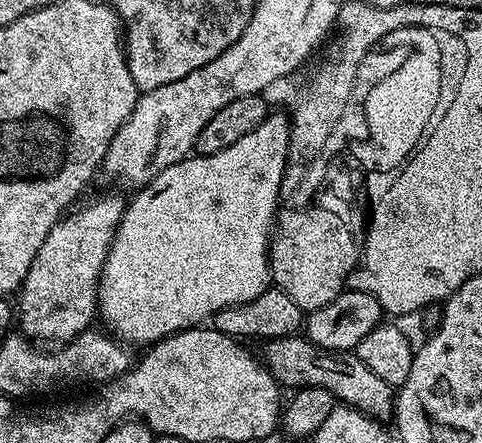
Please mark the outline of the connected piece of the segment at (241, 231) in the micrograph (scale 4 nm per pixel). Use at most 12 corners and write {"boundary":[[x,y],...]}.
{"boundary":[[289,121],[128,198],[97,286],[130,346],[270,288]]}

